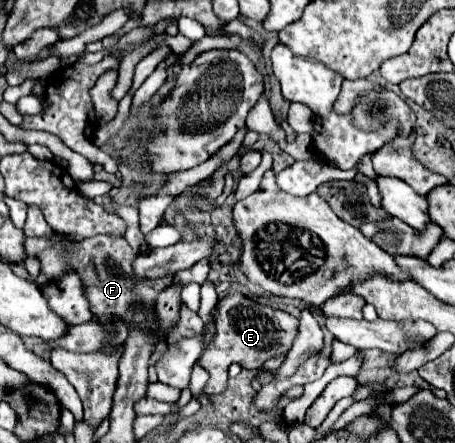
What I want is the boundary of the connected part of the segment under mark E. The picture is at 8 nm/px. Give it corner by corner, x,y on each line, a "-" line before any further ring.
231,290
225,298
217,302
215,326
217,326
217,334
209,344
209,348
199,358
199,364
209,372
209,382
203,388
207,396
225,392
227,368
231,364
239,364
245,370
263,368
263,364
269,358
287,354
295,340
295,332
299,332
299,320
295,316
283,310
273,310
265,304
257,304
245,296
239,296
239,292
235,290

